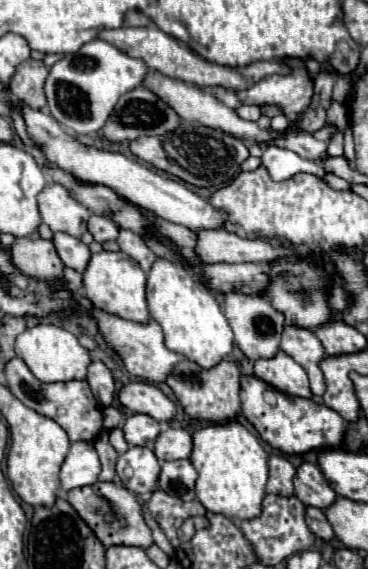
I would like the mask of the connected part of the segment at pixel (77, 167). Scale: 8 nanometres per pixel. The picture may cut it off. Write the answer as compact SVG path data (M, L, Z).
M23 108L23 118L25 118L25 124L27 124L31 138L41 146L45 156L53 164L63 168L65 172L77 176L79 180L103 184L103 186L111 188L113 192L121 194L123 198L127 198L129 202L133 202L135 206L151 210L157 216L161 216L169 222L175 222L175 224L183 224L195 232L221 230L225 226L225 222L227 222L225 210L217 210L215 206L211 206L211 202L207 202L207 200L199 198L195 192L191 192L183 182L163 178L161 174L157 174L145 166L131 162L123 154L109 152L109 150L97 150L97 148L89 148L89 146L79 144L75 138L71 138L61 128L61 124L51 114L45 114L45 112L39 112L33 108Z

